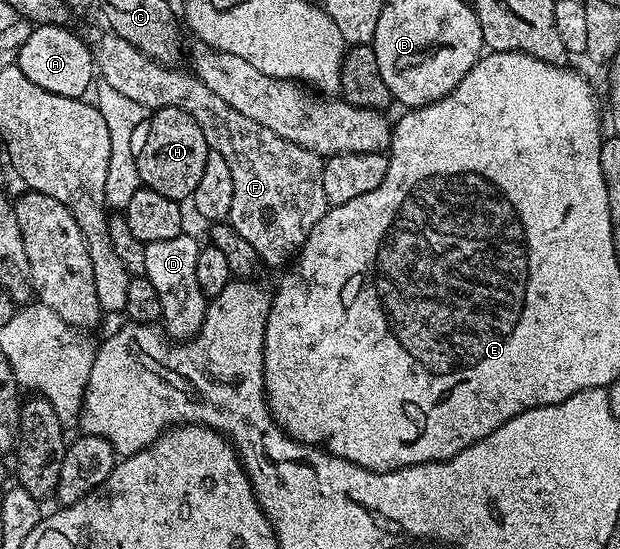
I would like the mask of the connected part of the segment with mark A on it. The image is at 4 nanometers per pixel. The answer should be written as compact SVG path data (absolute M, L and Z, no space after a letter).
M63 24L36 25L31 31L29 40L21 44L17 65L29 80L43 88L45 92L82 99L91 86L91 77L94 79L97 74L95 59L86 41L65 27Z

